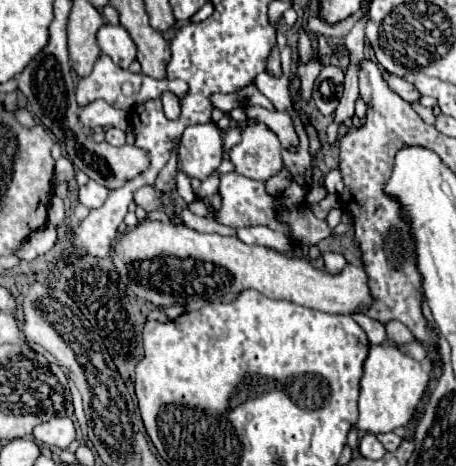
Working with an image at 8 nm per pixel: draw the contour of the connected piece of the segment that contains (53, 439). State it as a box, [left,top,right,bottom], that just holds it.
[33,416,75,448]

